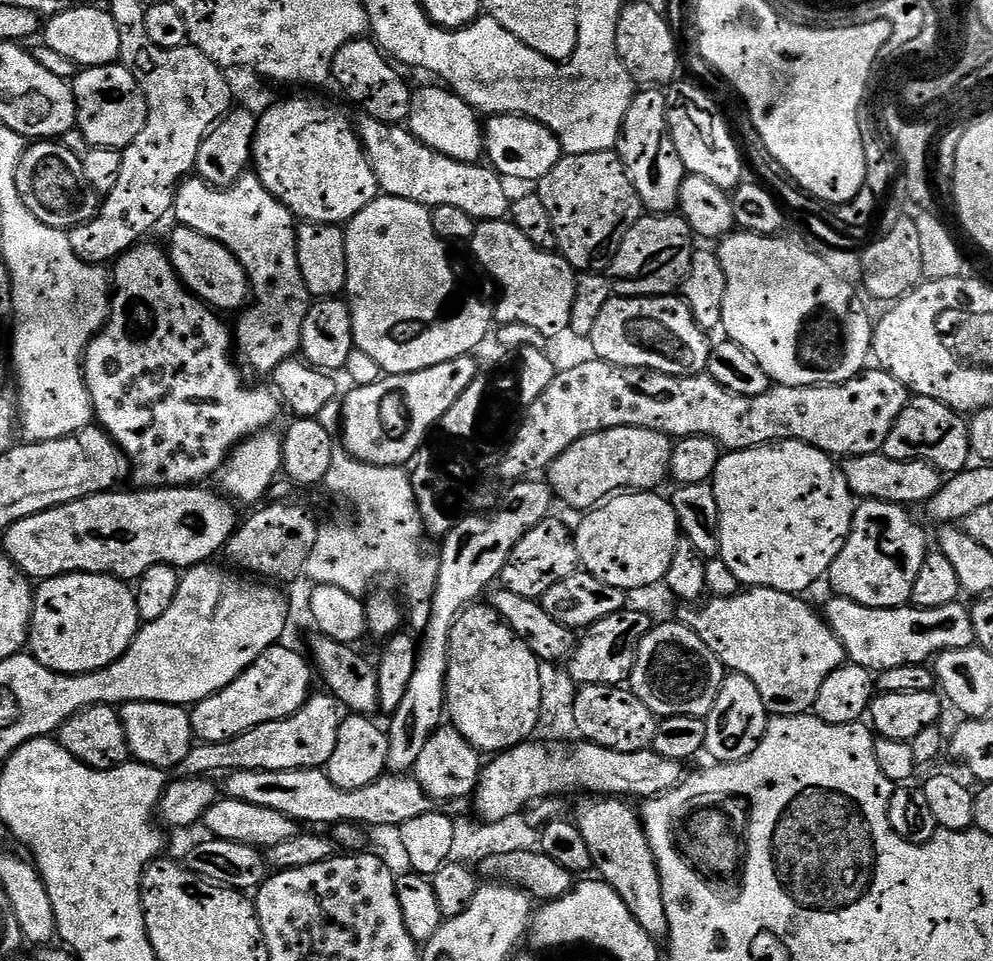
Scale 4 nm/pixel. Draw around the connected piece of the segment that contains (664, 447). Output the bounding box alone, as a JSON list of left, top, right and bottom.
[546,428,673,510]

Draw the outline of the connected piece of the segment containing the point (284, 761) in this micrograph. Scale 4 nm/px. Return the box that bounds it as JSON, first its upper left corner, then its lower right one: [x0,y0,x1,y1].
[172,694,342,779]

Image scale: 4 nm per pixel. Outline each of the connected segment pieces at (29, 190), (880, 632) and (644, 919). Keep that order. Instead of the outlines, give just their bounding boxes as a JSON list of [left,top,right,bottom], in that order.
[[16,140,101,230],[822,596,976,674],[574,798,667,938]]

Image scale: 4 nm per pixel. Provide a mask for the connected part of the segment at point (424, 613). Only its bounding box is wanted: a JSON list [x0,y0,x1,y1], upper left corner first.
[304,446,440,630]

